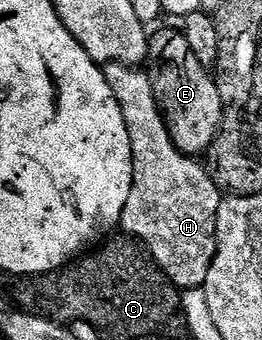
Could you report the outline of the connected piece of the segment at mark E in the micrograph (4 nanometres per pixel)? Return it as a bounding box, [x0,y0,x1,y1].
[149,27,223,158]

